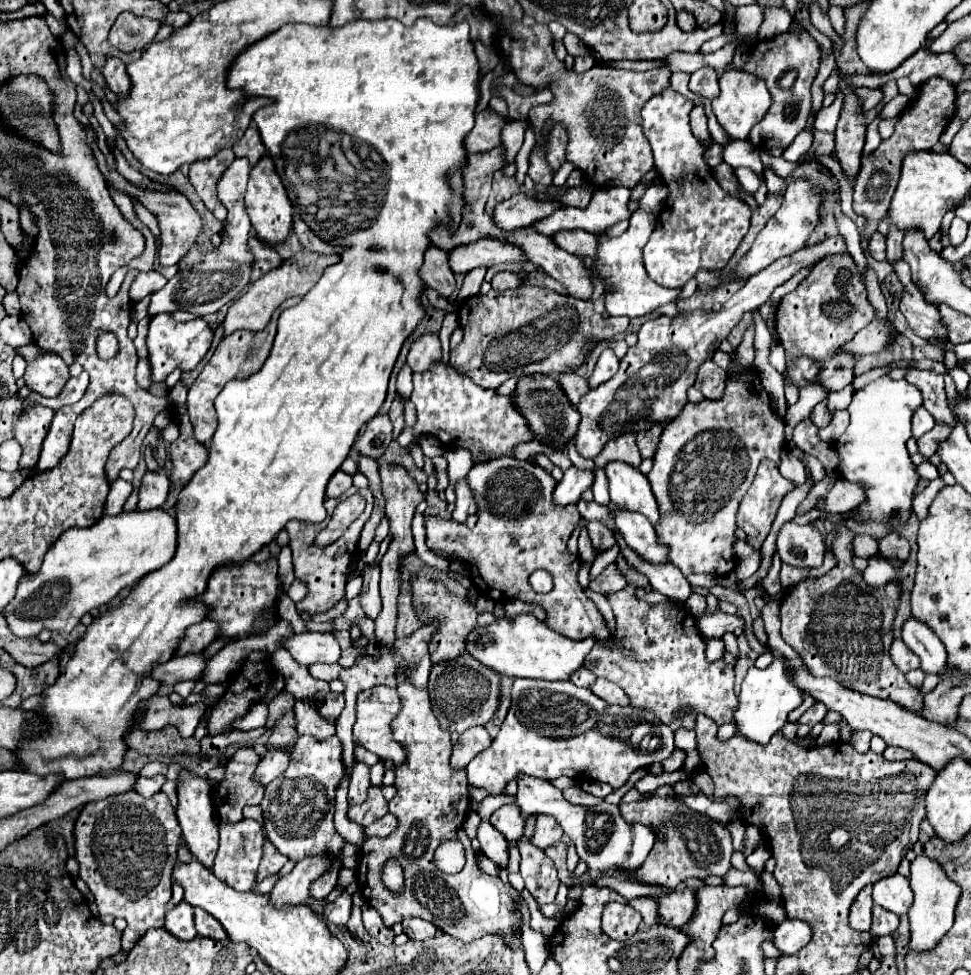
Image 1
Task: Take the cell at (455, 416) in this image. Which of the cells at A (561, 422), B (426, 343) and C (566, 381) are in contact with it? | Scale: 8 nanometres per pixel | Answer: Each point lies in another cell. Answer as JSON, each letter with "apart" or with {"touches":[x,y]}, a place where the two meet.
{"A":{"touches":[522,416]},"B":{"touches":[427,369]},"C":"apart"}

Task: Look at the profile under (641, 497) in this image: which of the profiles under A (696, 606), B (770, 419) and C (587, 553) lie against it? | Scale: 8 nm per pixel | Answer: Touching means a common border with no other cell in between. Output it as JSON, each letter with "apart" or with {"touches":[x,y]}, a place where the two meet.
{"A":"apart","B":{"touches":[655,499]},"C":"apart"}

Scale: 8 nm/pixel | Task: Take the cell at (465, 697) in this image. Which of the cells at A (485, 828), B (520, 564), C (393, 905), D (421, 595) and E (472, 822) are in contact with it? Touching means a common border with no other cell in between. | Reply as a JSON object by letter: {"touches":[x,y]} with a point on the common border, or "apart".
{"A":"apart","B":"apart","C":{"touches":[434,713]},"D":{"touches":[450,660]},"E":"apart"}

